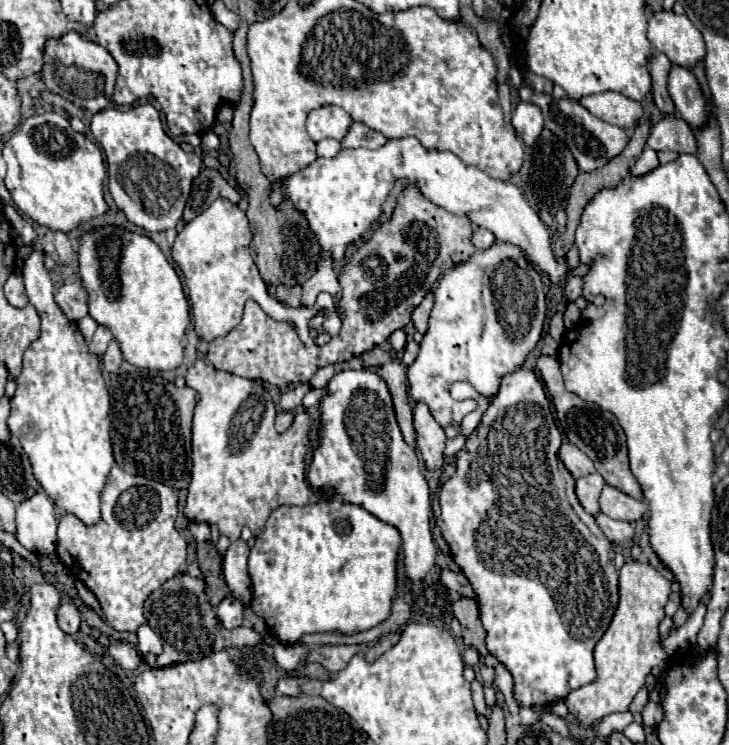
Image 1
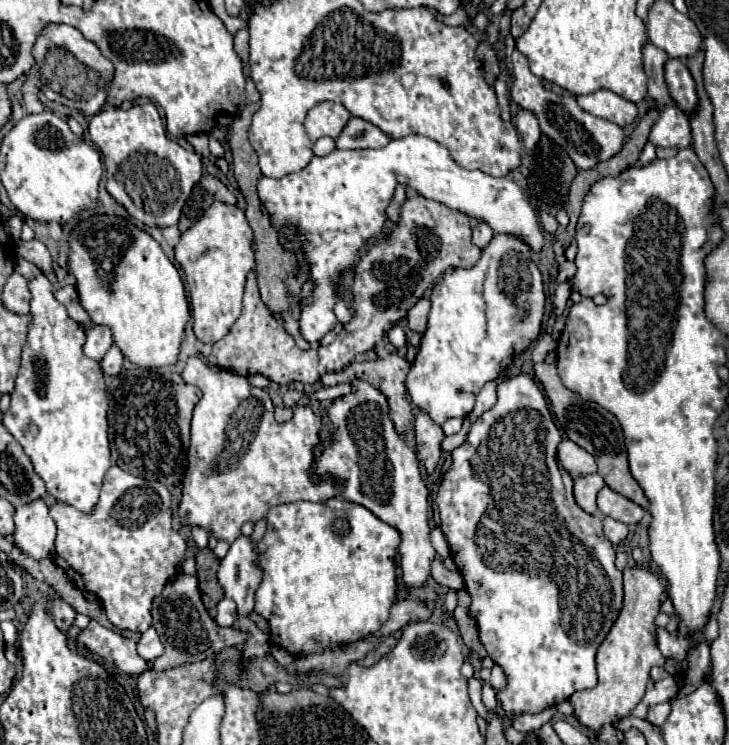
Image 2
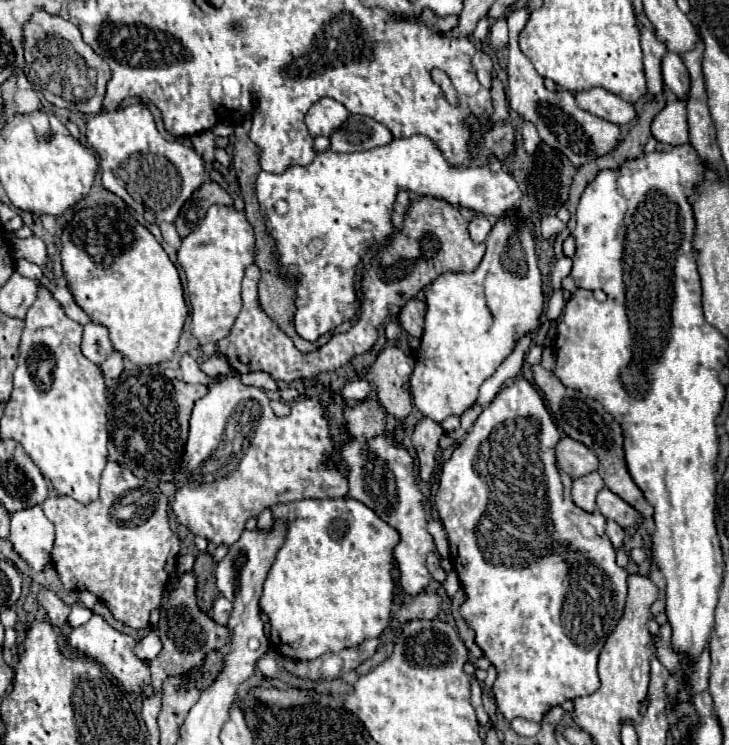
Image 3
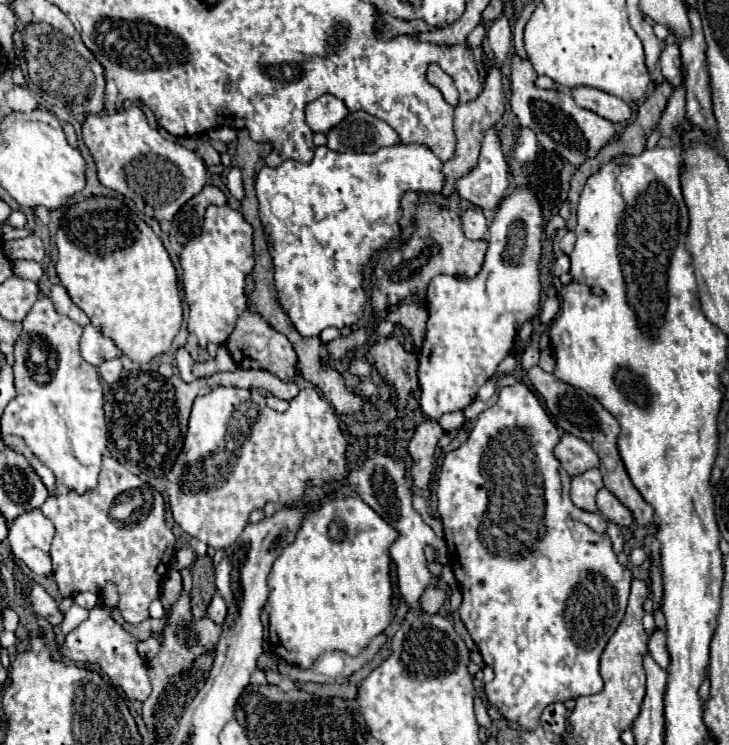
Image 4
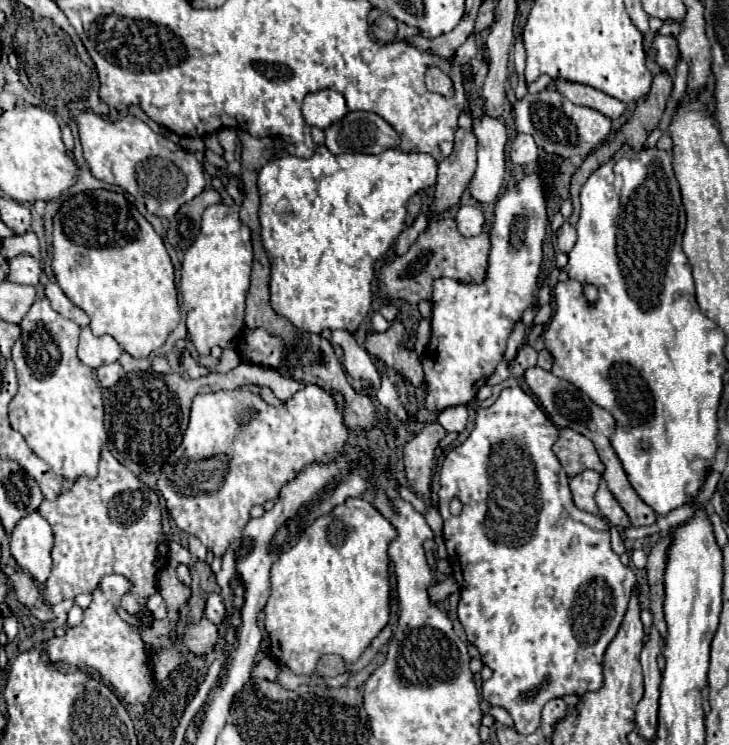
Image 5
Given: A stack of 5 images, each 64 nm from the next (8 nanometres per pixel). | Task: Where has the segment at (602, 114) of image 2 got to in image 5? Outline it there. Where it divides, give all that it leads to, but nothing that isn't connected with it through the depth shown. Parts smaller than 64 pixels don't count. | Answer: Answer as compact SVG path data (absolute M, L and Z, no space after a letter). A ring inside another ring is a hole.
M554 80L556 88L560 94L564 94L568 100L572 100L578 106L586 106L586 108L594 108L600 114L616 120L626 112L626 104L592 88L592 86L584 86L584 84L574 84L574 82L562 82L562 80Z

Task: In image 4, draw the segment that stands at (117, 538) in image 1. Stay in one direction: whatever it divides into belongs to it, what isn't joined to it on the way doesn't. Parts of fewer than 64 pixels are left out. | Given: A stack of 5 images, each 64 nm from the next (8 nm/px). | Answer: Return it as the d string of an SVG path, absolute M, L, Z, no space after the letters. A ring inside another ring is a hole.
M104 456L96 492L86 492L84 496L76 496L76 492L50 496L40 510L56 528L50 556L52 556L52 572L64 598L74 596L78 592L100 594L104 586L112 582L116 584L120 594L116 608L122 612L126 622L140 624L146 618L150 618L148 606L160 598L162 578L168 572L170 568L168 562L172 562L176 552L174 550L176 538L172 530L166 526L164 518L164 498L156 488L152 488L148 482L142 482L138 476L128 472L112 456Z

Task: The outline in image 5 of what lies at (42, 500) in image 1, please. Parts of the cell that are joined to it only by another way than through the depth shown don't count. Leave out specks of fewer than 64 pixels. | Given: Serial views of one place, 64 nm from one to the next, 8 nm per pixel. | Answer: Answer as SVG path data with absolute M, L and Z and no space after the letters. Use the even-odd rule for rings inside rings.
M32 512L24 516L10 534L10 550L14 560L28 570L38 582L46 582L52 570L52 528L38 514Z

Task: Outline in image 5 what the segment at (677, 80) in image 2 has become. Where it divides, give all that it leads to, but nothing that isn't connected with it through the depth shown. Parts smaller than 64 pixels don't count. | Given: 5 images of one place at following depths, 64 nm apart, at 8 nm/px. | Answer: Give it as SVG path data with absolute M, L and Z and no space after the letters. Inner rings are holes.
M654 36L652 48L656 50L658 66L664 72L672 74L672 70L676 68L676 62L680 58L680 52L678 52L678 46L676 46L676 38L672 38L672 36Z

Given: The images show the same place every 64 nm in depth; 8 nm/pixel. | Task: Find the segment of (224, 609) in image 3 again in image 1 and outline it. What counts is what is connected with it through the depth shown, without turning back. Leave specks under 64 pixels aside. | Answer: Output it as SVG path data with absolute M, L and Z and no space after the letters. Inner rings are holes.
M236 596L224 598L218 604L216 612L218 612L218 618L224 628L238 628L244 624L244 606Z

